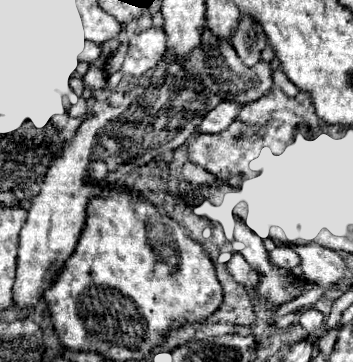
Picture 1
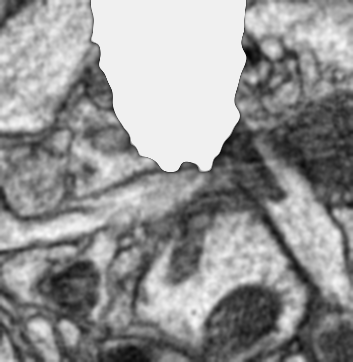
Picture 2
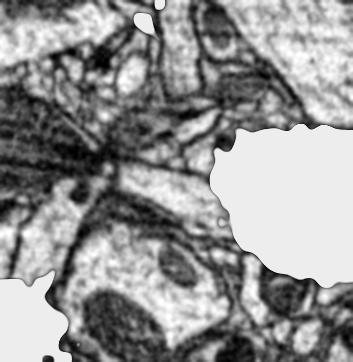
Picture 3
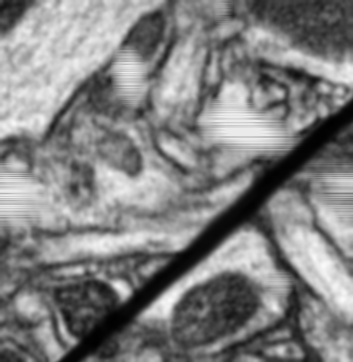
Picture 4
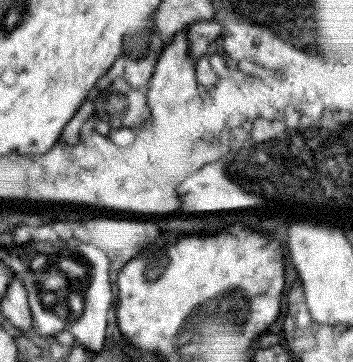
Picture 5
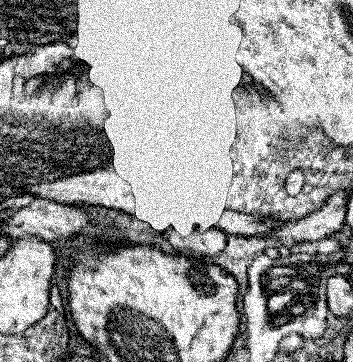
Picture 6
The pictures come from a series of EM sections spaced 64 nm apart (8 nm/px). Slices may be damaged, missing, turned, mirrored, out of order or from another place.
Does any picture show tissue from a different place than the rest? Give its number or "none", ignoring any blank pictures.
none

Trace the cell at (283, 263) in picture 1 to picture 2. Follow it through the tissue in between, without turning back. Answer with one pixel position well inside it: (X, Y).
(64, 253)

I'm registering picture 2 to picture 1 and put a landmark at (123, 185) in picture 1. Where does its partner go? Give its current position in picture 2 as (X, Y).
(223, 186)

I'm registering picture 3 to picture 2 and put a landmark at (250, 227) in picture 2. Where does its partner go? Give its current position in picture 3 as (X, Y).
(107, 229)

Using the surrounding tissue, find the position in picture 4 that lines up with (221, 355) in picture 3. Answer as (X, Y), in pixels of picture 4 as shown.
(125, 342)

